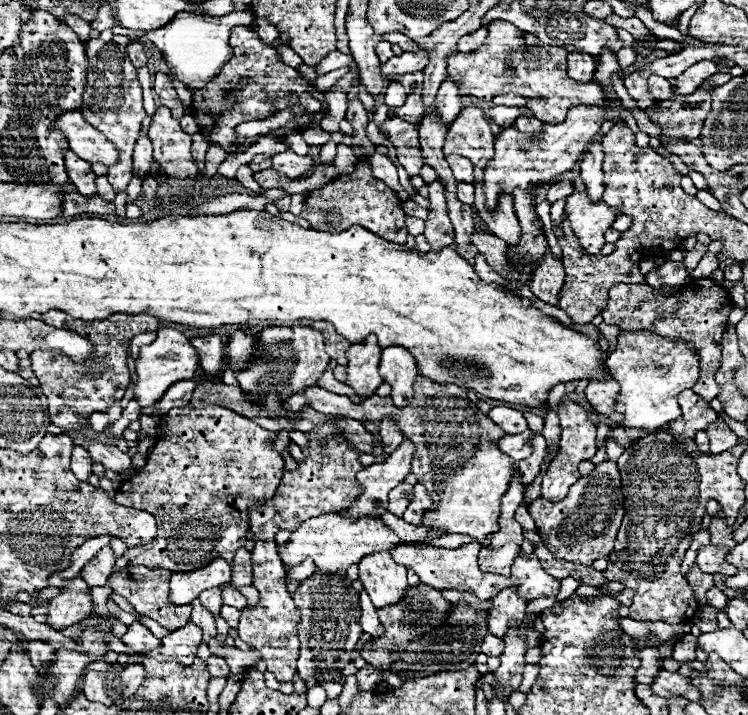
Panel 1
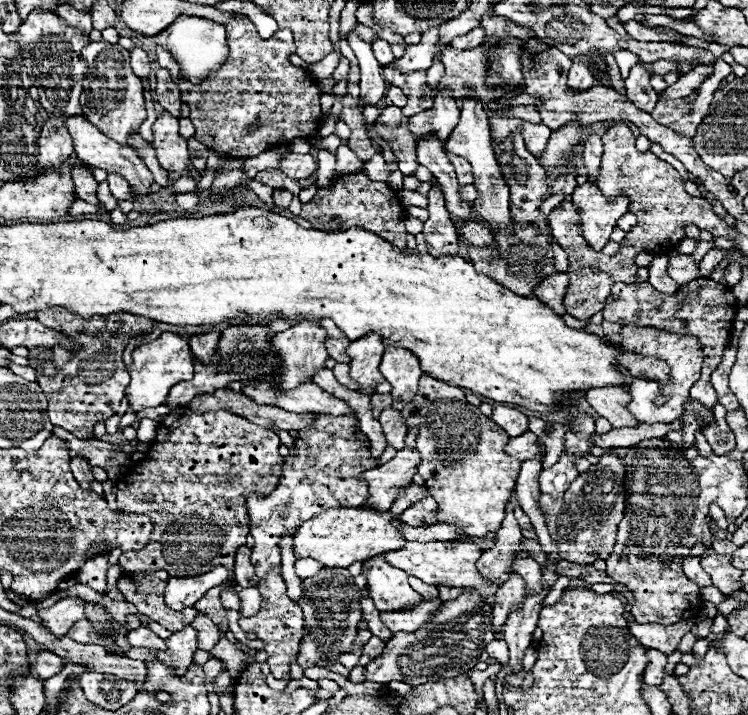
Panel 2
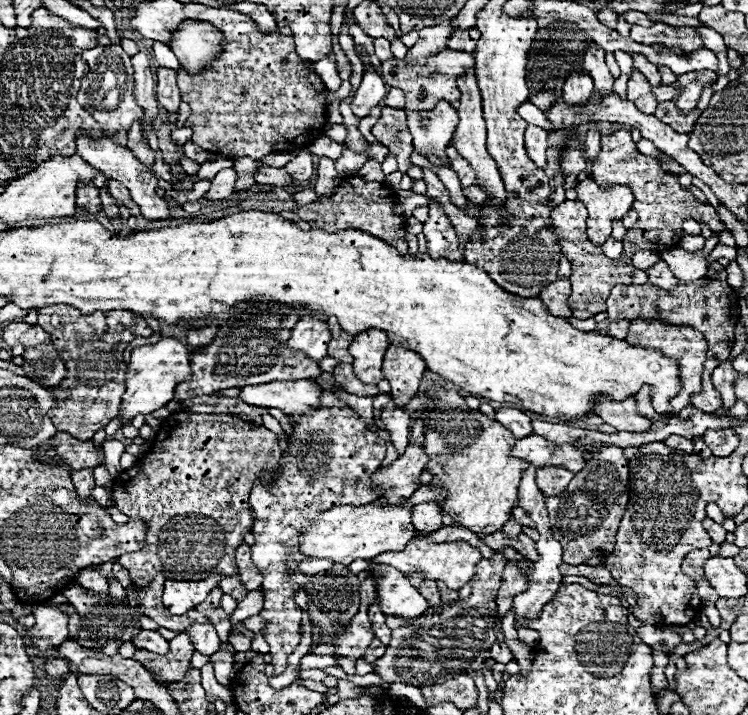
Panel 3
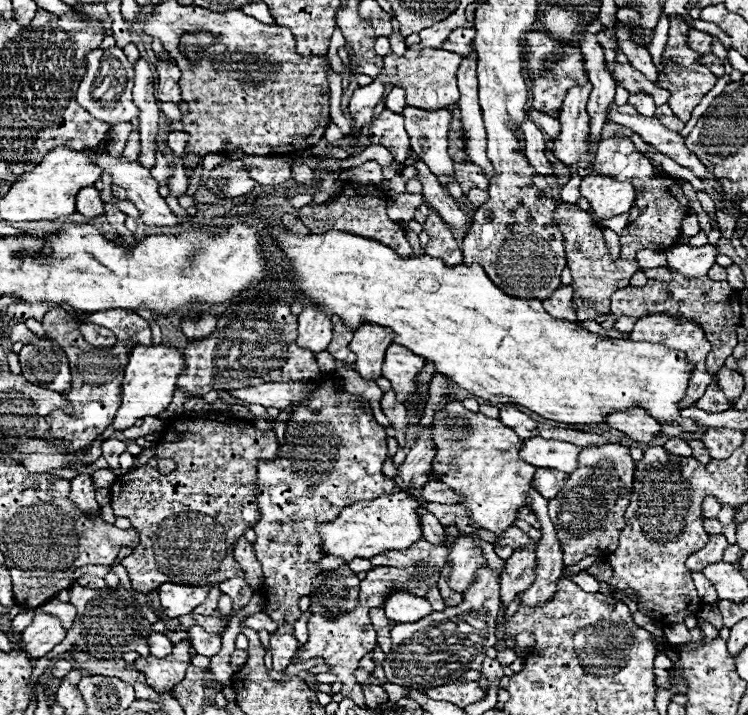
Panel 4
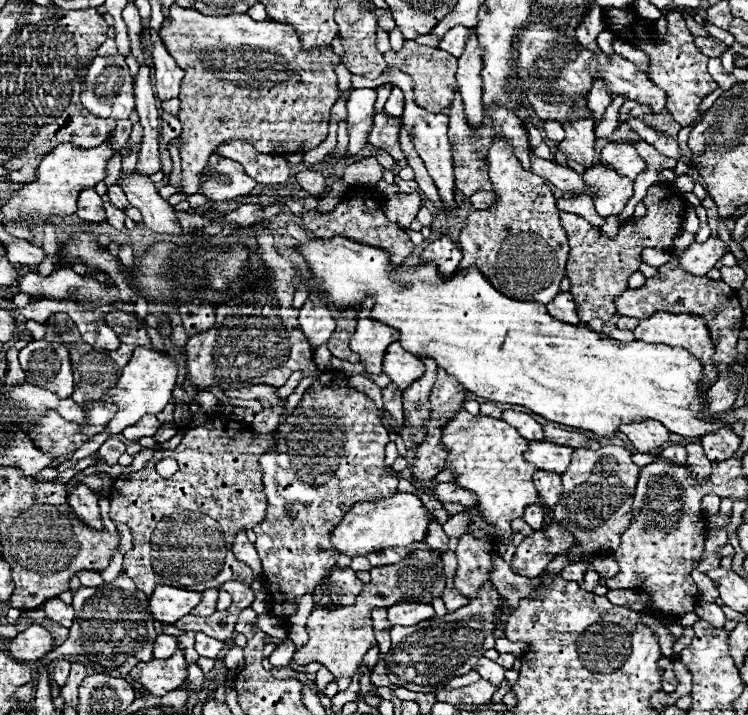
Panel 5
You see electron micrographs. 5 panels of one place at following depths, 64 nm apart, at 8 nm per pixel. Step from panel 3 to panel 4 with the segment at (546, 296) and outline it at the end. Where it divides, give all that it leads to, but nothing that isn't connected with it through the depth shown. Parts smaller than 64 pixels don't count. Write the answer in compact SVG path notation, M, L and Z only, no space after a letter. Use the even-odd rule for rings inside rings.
M560 284L550 298L542 300L544 308L550 312L550 316L560 318L560 320L568 320L568 322L576 322L576 312L570 306L572 304L572 286L564 286Z

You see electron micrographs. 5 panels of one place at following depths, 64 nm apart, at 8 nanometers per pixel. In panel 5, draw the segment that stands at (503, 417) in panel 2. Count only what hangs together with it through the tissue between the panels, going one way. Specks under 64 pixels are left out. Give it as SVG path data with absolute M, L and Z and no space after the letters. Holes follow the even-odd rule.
M504 410L502 412L502 420L508 422L510 426L514 426L522 438L526 440L542 440L544 432L542 426L528 414L524 412L514 412L514 410Z

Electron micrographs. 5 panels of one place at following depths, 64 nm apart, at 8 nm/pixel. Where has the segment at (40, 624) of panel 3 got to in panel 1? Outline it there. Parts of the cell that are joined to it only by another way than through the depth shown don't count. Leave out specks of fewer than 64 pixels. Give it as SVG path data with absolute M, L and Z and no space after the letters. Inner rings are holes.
M82 574L70 578L66 586L60 586L58 590L58 596L50 600L48 612L48 624L52 624L56 630L68 628L92 612L90 586L82 580Z

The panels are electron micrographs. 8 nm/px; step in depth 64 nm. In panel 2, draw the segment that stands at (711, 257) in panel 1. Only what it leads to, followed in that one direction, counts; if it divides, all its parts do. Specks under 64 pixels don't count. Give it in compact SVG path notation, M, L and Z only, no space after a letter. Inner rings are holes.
M713 248L710 250L700 261L699 277L709 277L715 266L717 266L729 253L730 250L726 249Z

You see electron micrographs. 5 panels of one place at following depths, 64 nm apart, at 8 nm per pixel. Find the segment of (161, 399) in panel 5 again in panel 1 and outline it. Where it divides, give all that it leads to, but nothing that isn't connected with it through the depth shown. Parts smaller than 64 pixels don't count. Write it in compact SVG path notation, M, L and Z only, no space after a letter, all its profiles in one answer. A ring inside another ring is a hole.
M162 326L156 332L156 340L144 348L140 348L140 360L136 362L136 374L138 382L134 388L134 398L140 402L140 406L154 406L156 400L168 390L172 384L180 380L192 380L196 376L196 370L200 366L200 356L196 348L190 344L190 340L172 326Z

